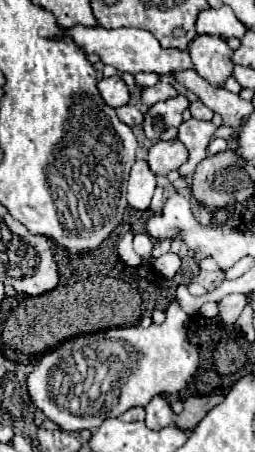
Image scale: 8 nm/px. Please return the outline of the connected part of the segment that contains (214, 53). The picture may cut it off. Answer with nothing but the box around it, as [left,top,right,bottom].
[189,35,233,85]

